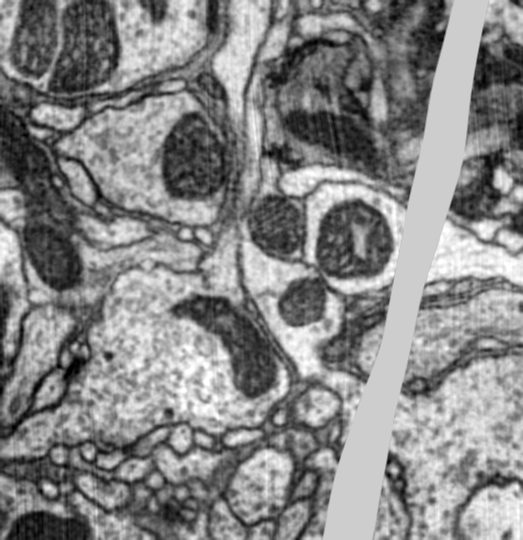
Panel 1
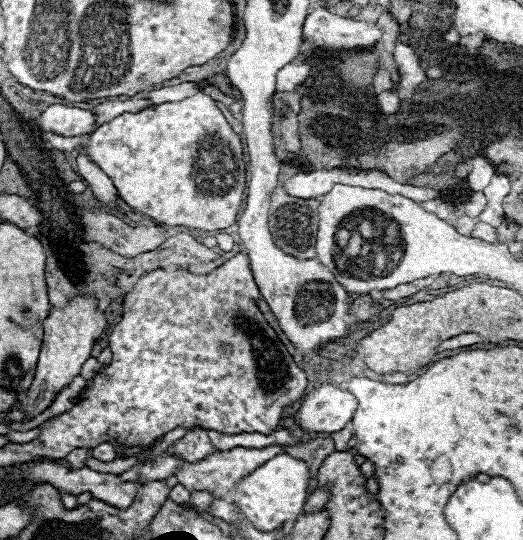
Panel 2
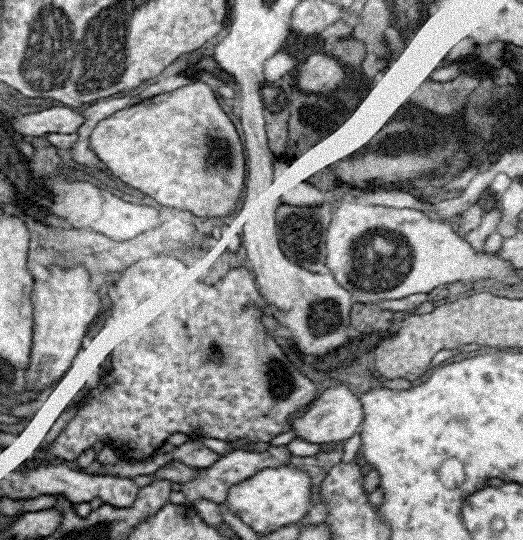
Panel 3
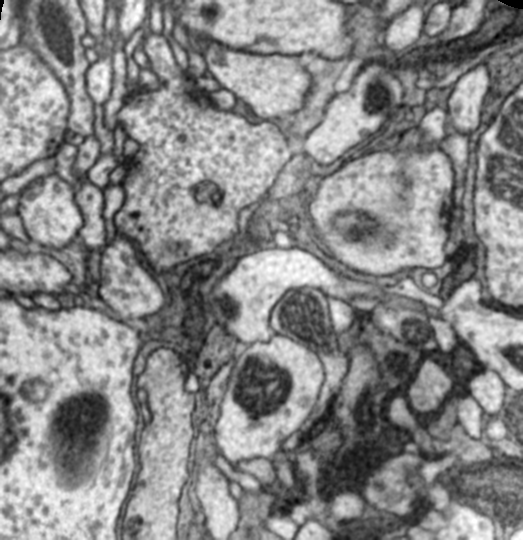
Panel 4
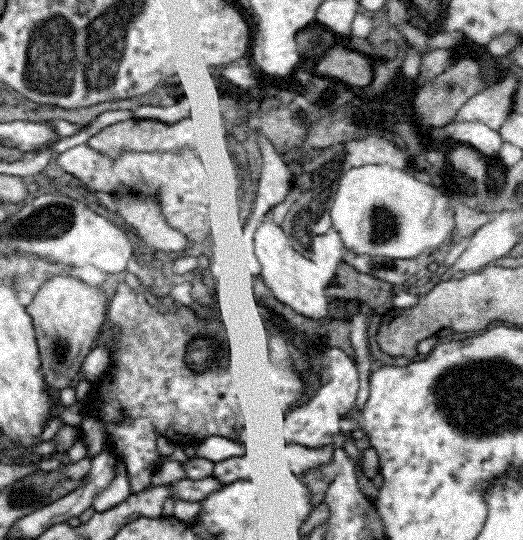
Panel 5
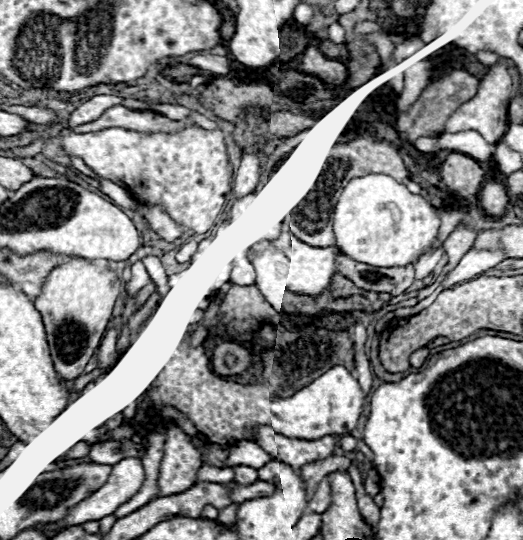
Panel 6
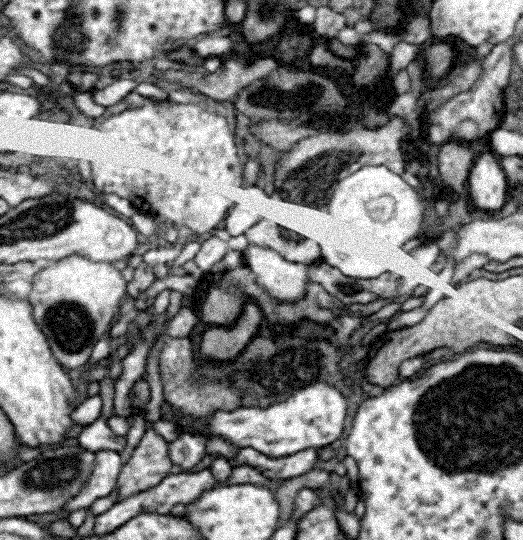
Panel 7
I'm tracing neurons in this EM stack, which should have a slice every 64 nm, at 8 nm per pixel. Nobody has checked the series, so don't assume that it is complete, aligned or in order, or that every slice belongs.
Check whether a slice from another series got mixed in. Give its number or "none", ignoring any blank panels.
none

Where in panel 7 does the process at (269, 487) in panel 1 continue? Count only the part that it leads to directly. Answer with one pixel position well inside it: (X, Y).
(230, 517)

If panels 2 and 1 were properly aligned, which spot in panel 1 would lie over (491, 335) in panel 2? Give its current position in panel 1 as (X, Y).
(507, 338)

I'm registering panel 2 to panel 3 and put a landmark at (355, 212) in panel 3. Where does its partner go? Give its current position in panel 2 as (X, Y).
(348, 193)

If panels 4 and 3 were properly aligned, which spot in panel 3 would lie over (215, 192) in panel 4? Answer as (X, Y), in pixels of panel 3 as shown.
(212, 351)

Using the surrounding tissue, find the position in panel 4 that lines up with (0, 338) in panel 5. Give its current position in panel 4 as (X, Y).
(276, 20)

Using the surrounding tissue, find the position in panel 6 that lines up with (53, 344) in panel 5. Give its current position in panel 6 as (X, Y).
(65, 344)

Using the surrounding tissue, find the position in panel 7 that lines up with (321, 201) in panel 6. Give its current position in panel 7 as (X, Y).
(315, 195)

